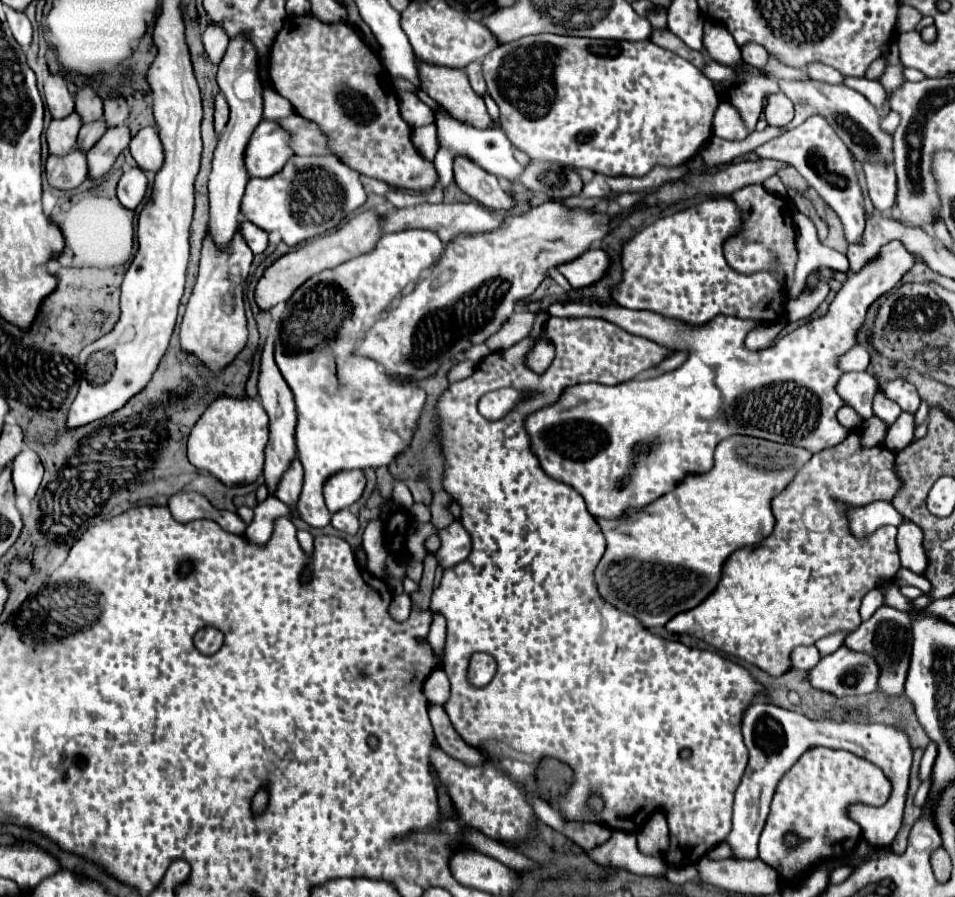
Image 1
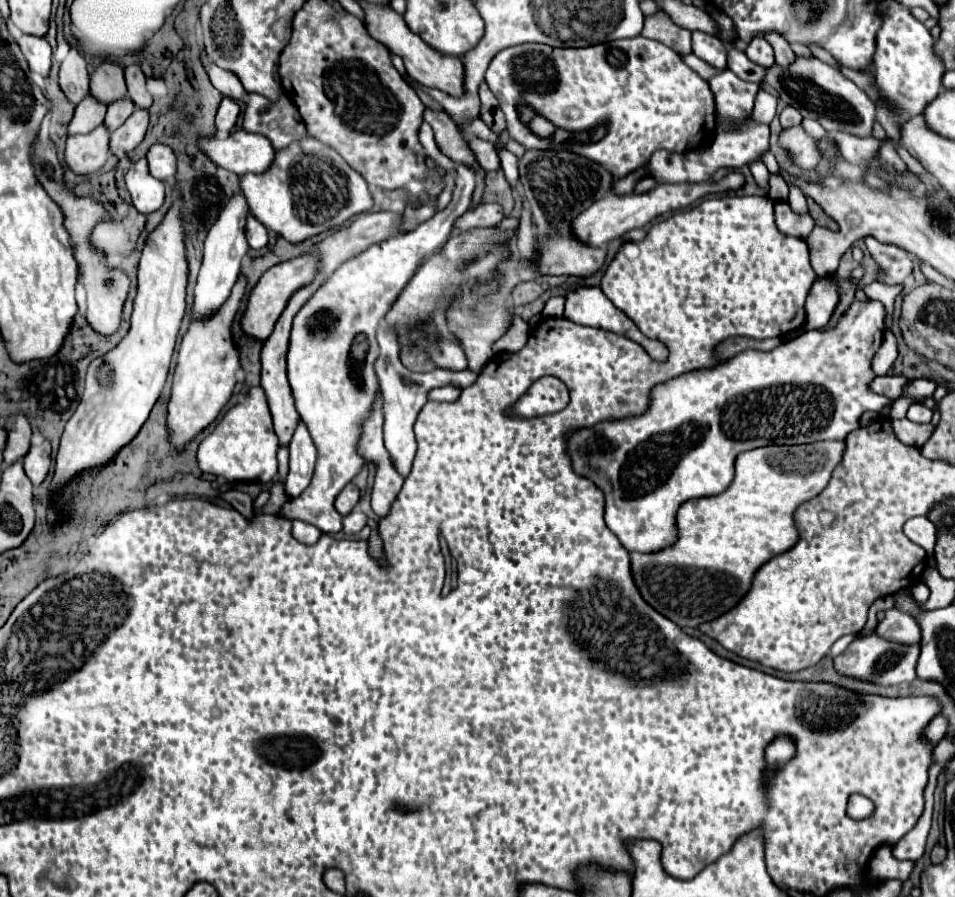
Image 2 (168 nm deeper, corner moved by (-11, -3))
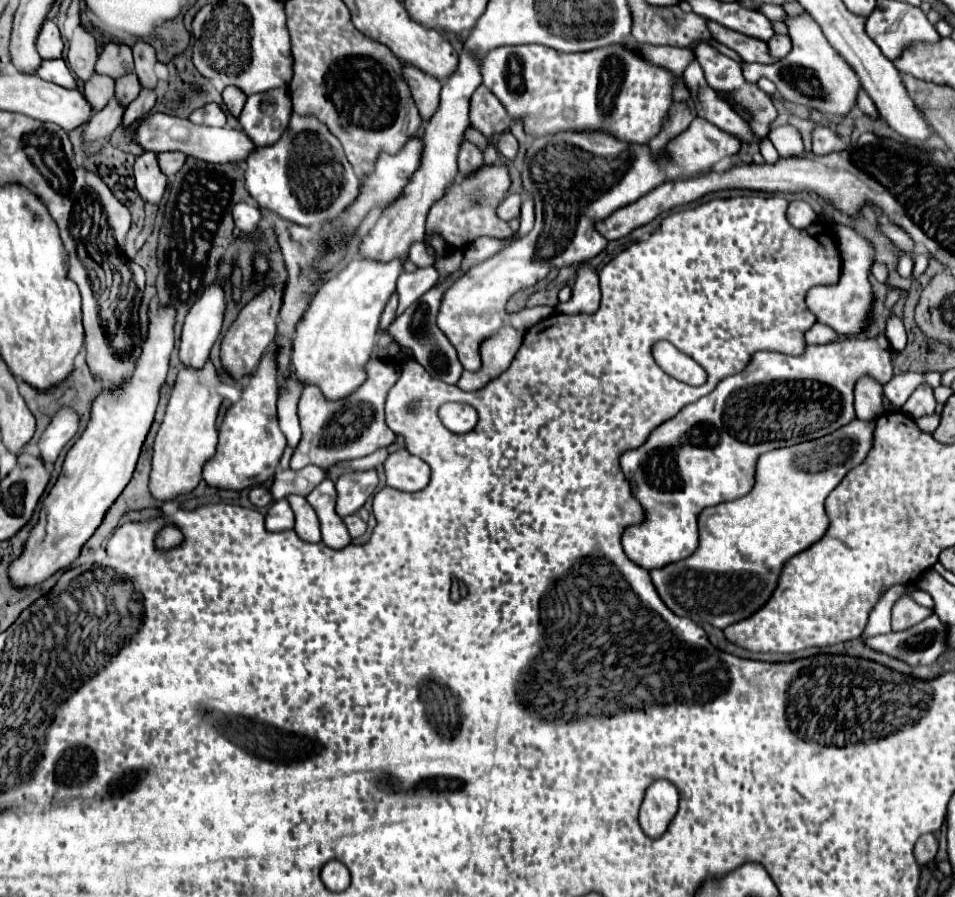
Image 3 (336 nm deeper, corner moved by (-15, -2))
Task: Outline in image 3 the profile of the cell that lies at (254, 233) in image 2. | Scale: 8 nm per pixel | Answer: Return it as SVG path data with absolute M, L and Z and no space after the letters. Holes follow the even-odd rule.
M238 202L232 208L232 216L234 216L234 224L244 232L254 232L260 222L260 210L252 202Z

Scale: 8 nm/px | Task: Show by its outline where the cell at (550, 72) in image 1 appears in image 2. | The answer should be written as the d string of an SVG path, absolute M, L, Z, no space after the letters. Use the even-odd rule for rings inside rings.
M644 37L618 39L578 49L560 49L542 43L514 45L492 59L486 71L486 81L500 101L506 115L506 131L514 141L526 149L552 147L552 139L542 139L530 129L536 115L544 117L554 127L566 131L568 139L564 145L568 145L568 151L600 163L610 171L610 175L614 175L614 179L626 177L648 165L650 157L660 149L684 153L710 143L716 135L716 103L708 81L696 75L696 71L690 69L676 51Z

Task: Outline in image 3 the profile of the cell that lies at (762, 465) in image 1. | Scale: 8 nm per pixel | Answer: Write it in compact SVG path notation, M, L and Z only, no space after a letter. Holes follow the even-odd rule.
M856 418L850 424L842 426L840 430L828 436L822 436L818 440L762 454L758 460L756 486L752 488L752 492L748 492L738 500L730 500L730 502L722 502L718 506L706 508L700 514L698 518L700 546L696 554L692 554L684 562L676 562L666 568L650 572L652 582L660 598L664 600L664 604L676 616L686 616L698 624L710 622L712 626L722 630L758 612L770 600L774 592L774 584L780 578L782 566L792 556L806 550L826 534L830 520L824 510L824 500L852 468L864 462L874 442L874 426L876 426L876 420Z

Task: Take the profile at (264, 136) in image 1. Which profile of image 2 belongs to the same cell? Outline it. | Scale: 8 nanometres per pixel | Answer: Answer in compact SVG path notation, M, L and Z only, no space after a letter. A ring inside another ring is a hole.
M244 129L234 131L228 137L200 141L200 147L220 167L230 169L240 177L246 173L266 173L276 157L276 149L270 139Z

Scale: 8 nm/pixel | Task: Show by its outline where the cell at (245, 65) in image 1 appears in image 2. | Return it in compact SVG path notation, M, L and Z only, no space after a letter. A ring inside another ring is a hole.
M242 191L234 193L232 199L224 205L224 209L220 211L216 223L210 227L208 237L204 241L204 263L198 275L198 283L196 283L196 291L194 291L194 315L206 315L212 313L216 309L220 309L220 305L228 299L232 285L238 279L240 273L240 261L242 257L248 253L250 245L246 241L246 217L248 217L248 203Z

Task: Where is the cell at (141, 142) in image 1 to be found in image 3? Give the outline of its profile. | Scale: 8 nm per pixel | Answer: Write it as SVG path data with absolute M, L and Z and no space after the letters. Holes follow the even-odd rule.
M164 152L164 154L158 154L158 162L160 162L160 168L166 176L174 176L186 162L186 154L180 154L180 152Z

